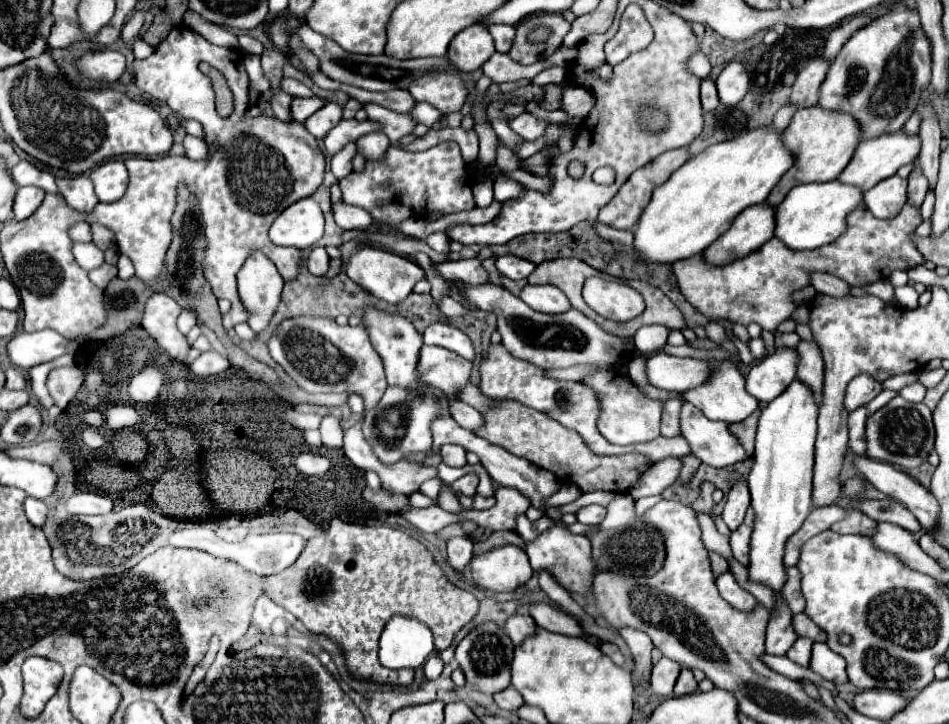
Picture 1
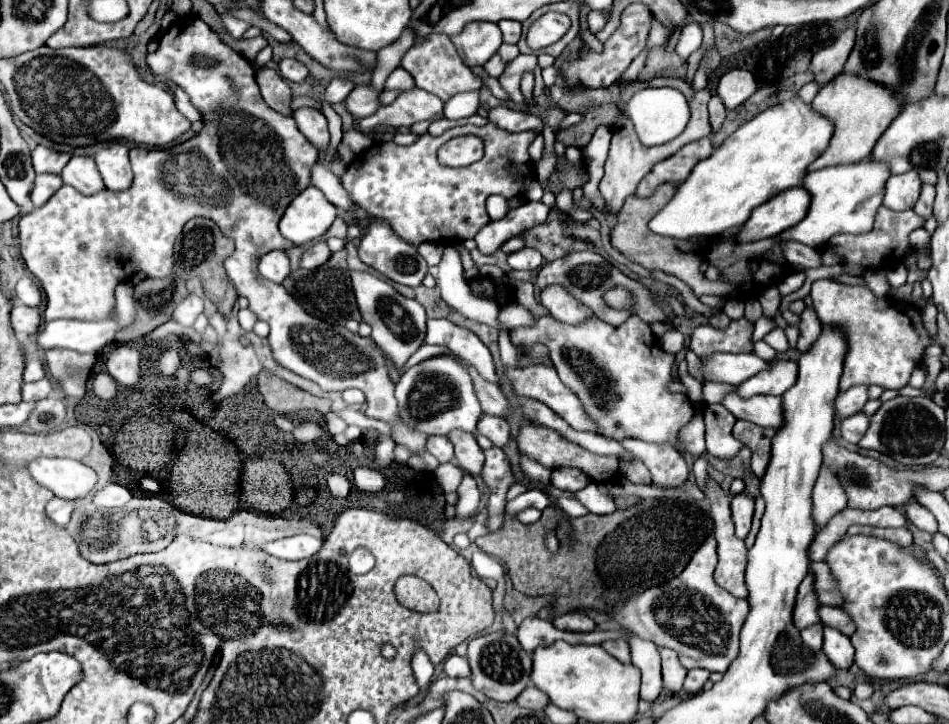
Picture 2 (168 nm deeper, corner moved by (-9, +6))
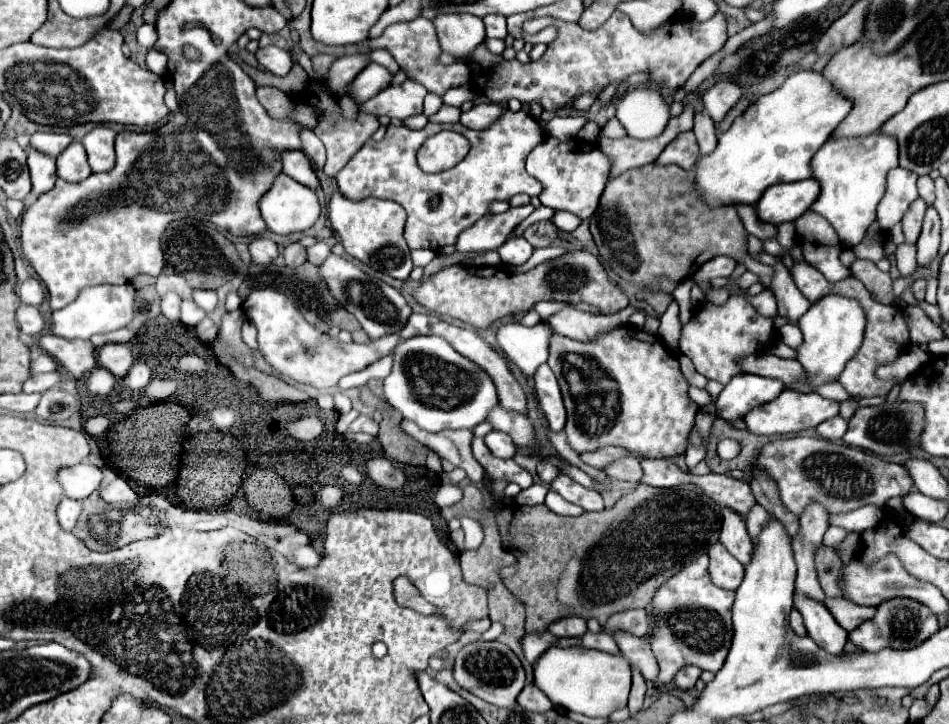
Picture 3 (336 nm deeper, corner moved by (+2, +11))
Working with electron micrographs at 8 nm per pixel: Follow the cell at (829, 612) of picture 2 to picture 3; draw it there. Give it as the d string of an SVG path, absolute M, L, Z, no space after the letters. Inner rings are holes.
M826 598L824 606L830 610L830 614L836 618L836 622L848 632L852 632L856 626L860 626L860 622L872 618L872 608L858 606L854 602L848 602L846 598Z

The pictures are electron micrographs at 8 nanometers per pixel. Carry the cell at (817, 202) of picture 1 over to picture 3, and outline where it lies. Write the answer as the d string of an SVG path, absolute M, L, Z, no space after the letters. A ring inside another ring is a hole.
M874 132L854 140L828 140L810 162L812 178L820 182L820 196L808 210L824 216L844 246L860 244L864 230L876 220L876 206L884 196L886 174L896 164L896 140L884 134Z

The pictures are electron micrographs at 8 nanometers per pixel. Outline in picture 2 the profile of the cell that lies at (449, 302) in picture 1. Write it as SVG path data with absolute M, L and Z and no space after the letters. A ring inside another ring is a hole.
M509 303L505 309L501 309L499 311L499 321L505 323L509 329L533 327L535 325L531 313L525 307L521 307L519 303Z

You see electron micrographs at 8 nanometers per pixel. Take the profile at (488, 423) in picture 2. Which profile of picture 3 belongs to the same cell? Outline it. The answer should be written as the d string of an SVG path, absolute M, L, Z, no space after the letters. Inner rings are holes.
M500 430L488 432L488 434L484 436L484 442L486 442L488 450L490 450L494 456L498 456L498 458L512 458L512 456L514 456L516 446L514 446L512 438L510 438L508 434L500 432Z

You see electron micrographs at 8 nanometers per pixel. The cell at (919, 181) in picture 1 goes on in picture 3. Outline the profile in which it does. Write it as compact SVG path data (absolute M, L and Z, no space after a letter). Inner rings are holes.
M922 198L914 200L908 208L908 212L902 216L902 226L904 226L904 236L906 236L906 244L914 244L918 240L920 234L920 226L922 226L922 218L924 218L924 210L926 210L926 202Z

